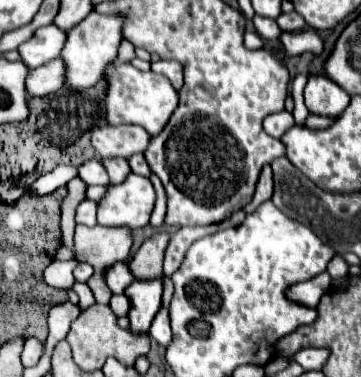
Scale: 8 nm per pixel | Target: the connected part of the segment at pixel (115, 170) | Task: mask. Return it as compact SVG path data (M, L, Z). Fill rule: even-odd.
M103 159L103 165L109 173L109 179L111 179L111 185L117 185L117 183L123 183L127 179L127 175L131 173L131 167L127 163L127 159Z

